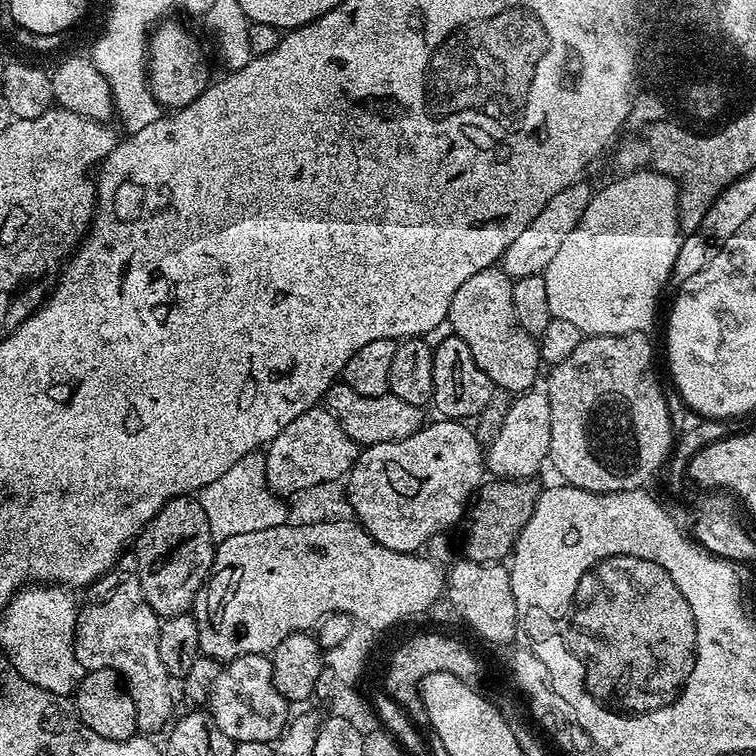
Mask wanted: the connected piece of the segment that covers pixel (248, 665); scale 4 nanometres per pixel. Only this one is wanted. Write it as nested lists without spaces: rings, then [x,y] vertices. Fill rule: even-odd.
[[[249,654],[227,661],[206,697],[206,710],[218,722],[218,730],[234,742],[264,744],[280,739],[290,719],[289,701],[278,690],[272,677],[272,662],[267,655]]]

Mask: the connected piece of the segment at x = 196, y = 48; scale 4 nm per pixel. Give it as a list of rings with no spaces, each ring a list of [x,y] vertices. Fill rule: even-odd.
[[[165,18],[151,29],[146,44],[148,54],[148,87],[153,98],[165,109],[185,108],[198,94],[209,86],[208,64],[204,61],[204,52],[200,44],[179,24],[176,18]]]

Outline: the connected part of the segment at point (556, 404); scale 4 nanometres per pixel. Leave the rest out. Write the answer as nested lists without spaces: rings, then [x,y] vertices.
[[[631,332],[625,336],[589,336],[575,348],[574,354],[570,354],[570,358],[566,358],[566,362],[558,362],[557,364],[551,365],[549,372],[552,373],[548,376],[548,387],[546,387],[546,393],[550,404],[550,444],[547,459],[550,461],[550,464],[556,467],[556,472],[564,479],[561,481],[563,481],[565,485],[573,488],[581,488],[587,492],[625,492],[626,490],[634,490],[635,488],[644,488],[648,486],[648,483],[652,480],[652,475],[654,475],[663,464],[665,467],[666,461],[669,459],[670,453],[674,447],[674,431],[671,426],[670,414],[667,413],[666,398],[664,397],[665,389],[663,387],[660,388],[660,380],[656,377],[656,368],[652,365],[652,344],[648,339],[649,337],[647,335],[638,332]]]

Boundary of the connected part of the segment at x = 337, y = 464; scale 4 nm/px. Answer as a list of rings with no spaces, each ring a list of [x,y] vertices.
[[[317,406],[298,414],[282,433],[275,436],[265,451],[266,476],[269,488],[280,496],[293,496],[308,486],[328,483],[331,480],[343,481],[359,458],[361,449],[342,430],[342,426],[334,418],[334,414],[327,407]]]

